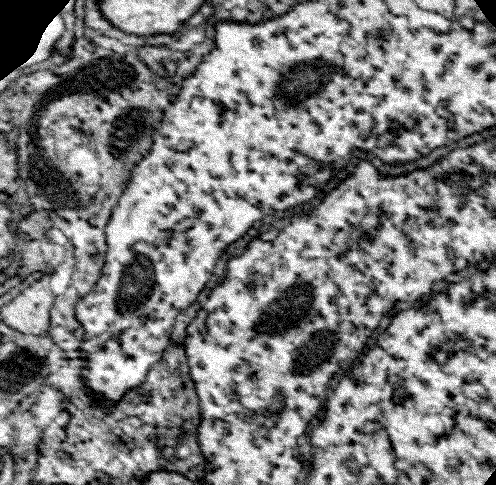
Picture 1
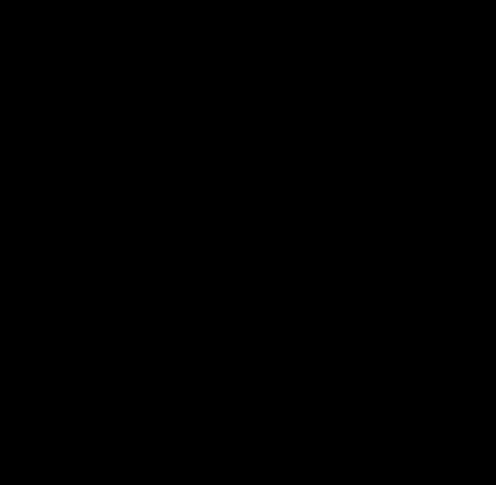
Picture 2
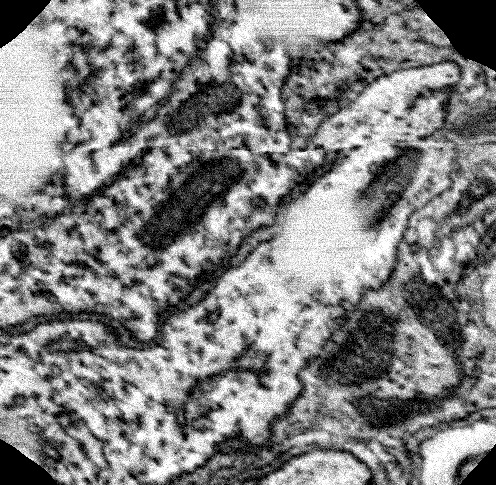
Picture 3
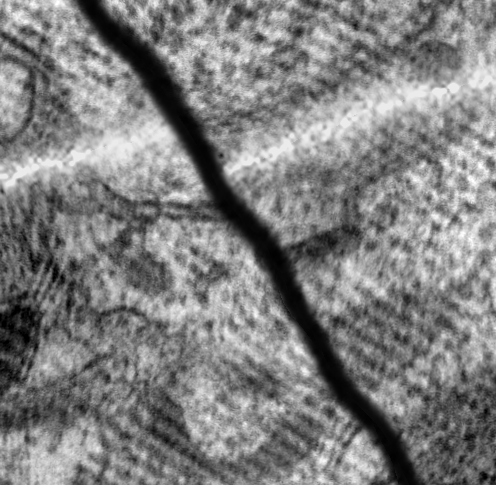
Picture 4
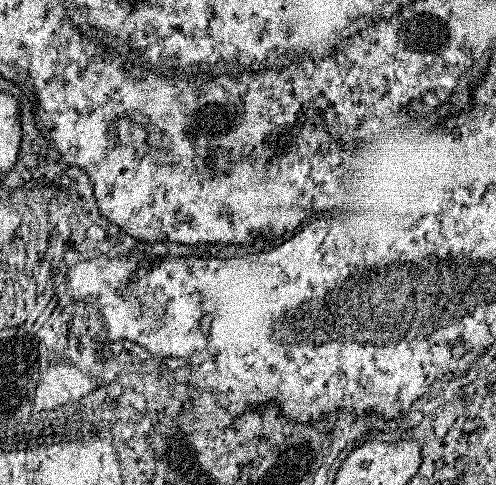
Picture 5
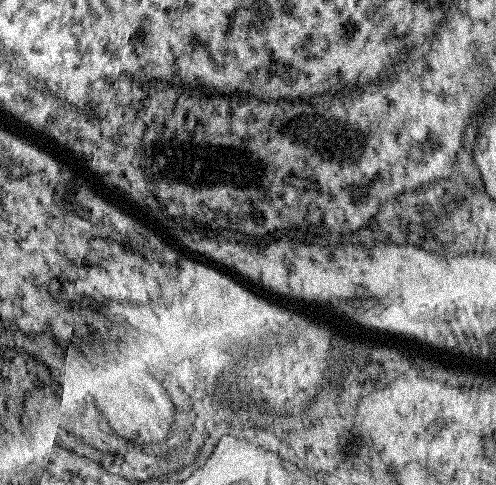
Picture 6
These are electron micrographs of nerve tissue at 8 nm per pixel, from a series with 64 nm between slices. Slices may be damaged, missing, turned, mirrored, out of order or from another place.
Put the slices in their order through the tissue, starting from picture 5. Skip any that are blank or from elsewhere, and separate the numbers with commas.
5, 4, 1, 3, 6

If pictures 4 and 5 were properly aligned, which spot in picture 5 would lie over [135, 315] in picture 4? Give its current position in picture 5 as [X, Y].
[137, 347]

